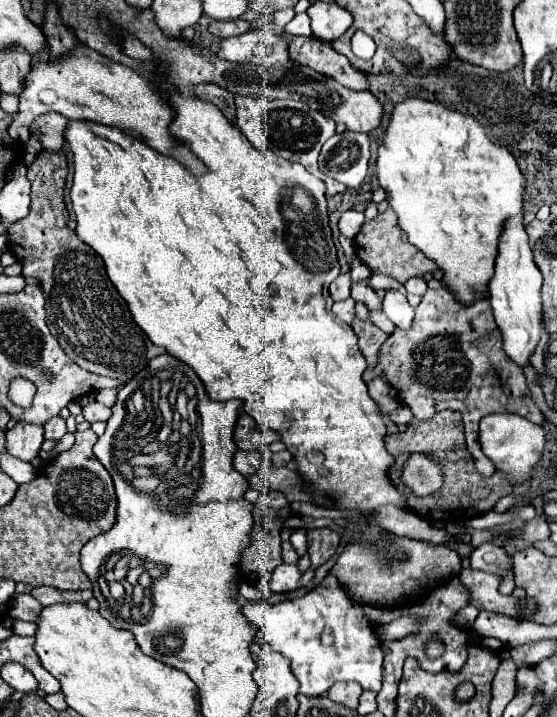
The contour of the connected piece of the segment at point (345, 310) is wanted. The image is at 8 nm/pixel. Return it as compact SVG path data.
M346 299L346 301L338 301L338 303L334 303L334 307L332 307L332 311L334 311L334 315L338 317L338 319L342 319L344 323L352 323L354 321L354 299Z

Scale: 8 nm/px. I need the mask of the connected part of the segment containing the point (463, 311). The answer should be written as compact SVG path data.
M428 289L422 295L420 305L416 307L416 317L412 329L396 329L380 347L378 351L378 363L374 371L366 371L364 379L370 381L376 375L386 375L392 387L398 391L398 399L412 409L416 419L432 419L436 413L450 409L460 411L464 429L466 429L466 445L468 451L474 457L476 469L480 475L490 477L494 473L492 461L486 457L478 442L478 430L480 419L490 413L516 413L522 415L534 423L538 423L538 409L530 397L530 391L526 387L526 377L522 373L522 367L514 363L506 351L502 349L502 333L494 321L490 301L484 299L480 303L474 303L470 307L462 307L456 303L456 299L446 289Z

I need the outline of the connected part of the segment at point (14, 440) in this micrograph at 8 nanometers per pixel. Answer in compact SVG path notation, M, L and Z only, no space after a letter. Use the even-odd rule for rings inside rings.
M16 423L14 429L6 431L6 453L22 461L34 461L38 457L42 441L44 441L42 427Z

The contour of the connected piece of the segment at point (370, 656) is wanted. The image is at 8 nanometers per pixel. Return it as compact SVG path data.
M330 573L324 577L324 581L314 587L310 593L304 597L296 599L286 599L280 603L268 603L268 601L258 601L258 603L244 603L244 615L248 621L256 627L256 639L264 639L274 651L282 653L286 659L290 659L290 667L294 677L300 681L300 693L306 697L318 697L326 693L334 683L338 681L358 681L362 689L370 691L380 691L382 685L382 647L380 639L376 637L372 625L368 619L364 619L364 613L360 607L348 599L348 595L342 591L338 579Z

